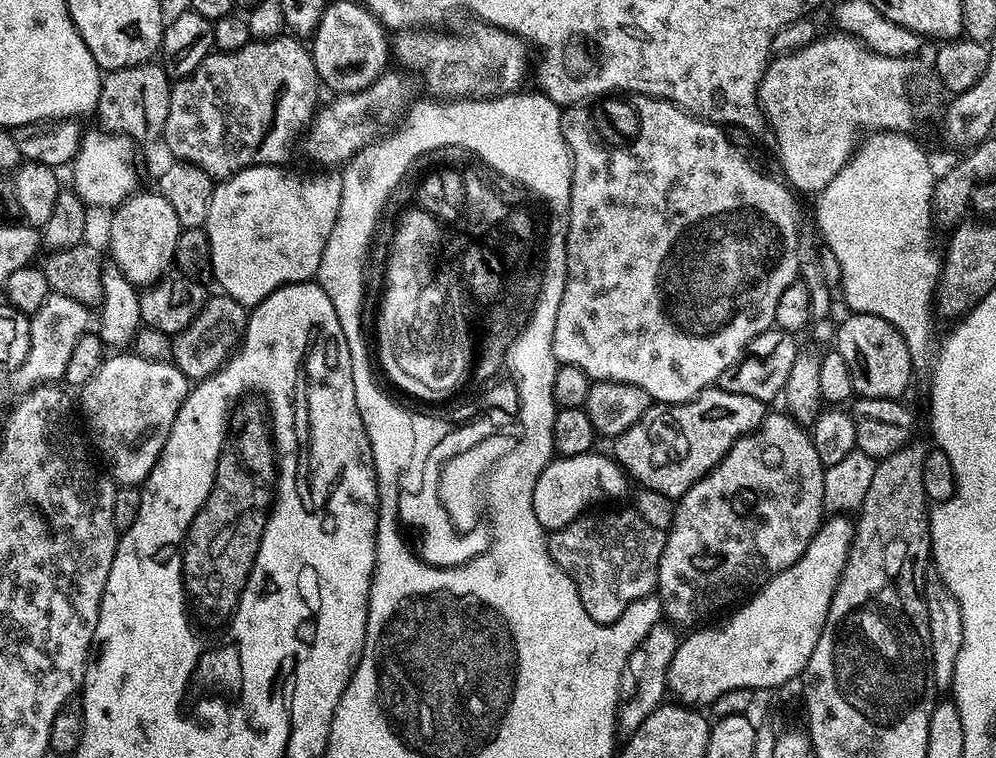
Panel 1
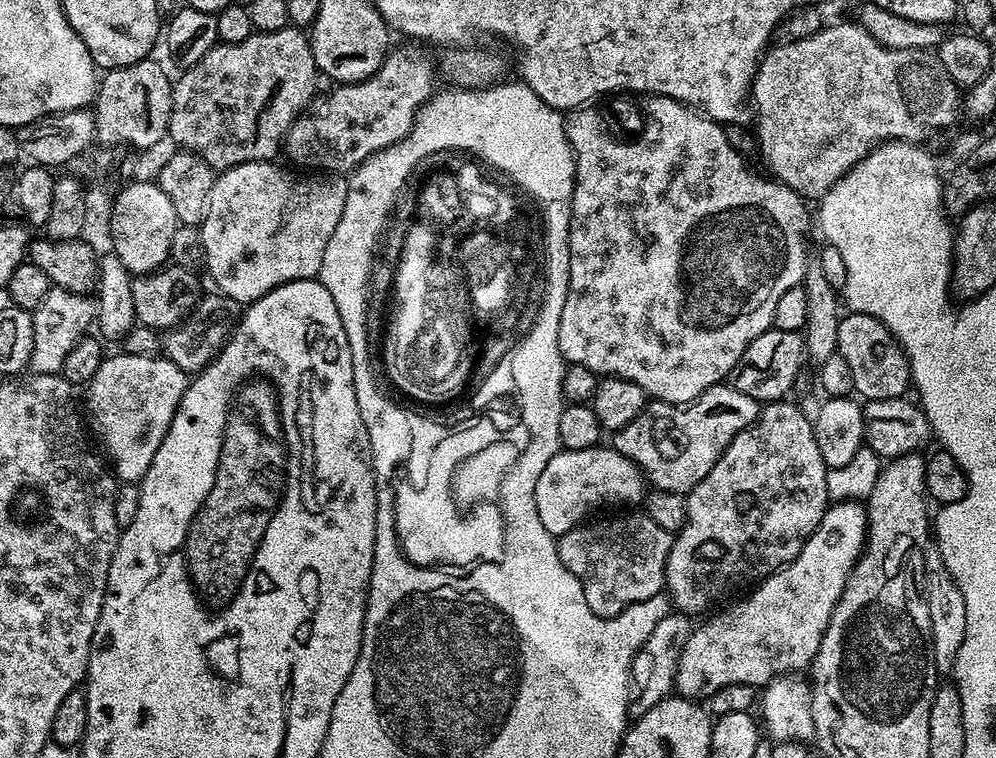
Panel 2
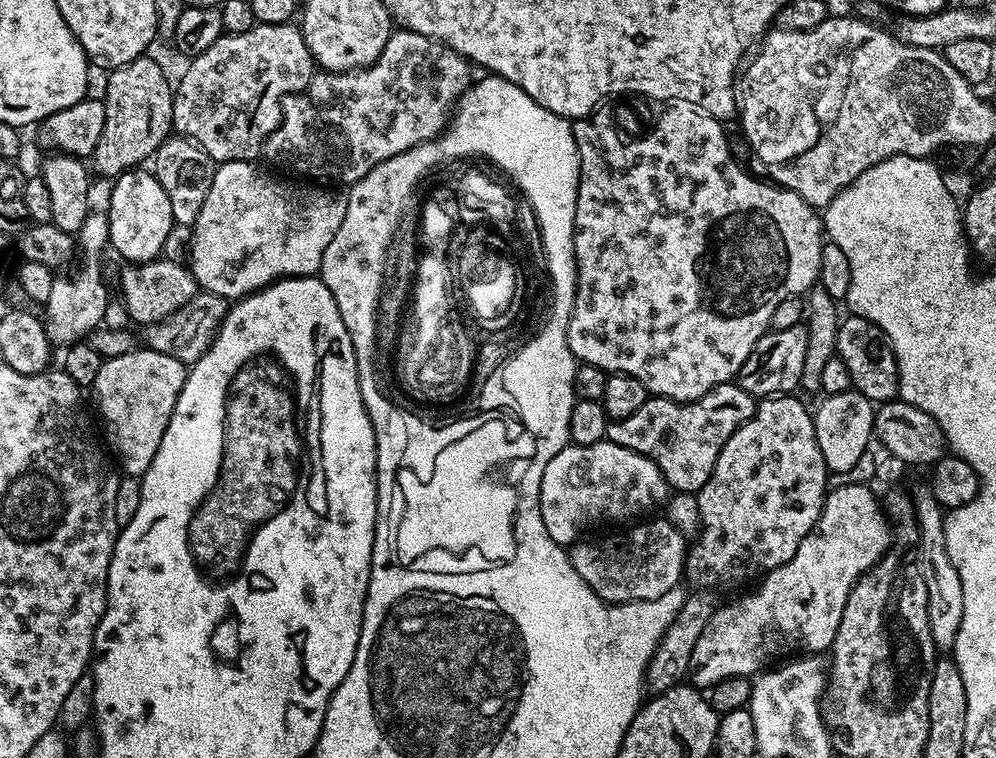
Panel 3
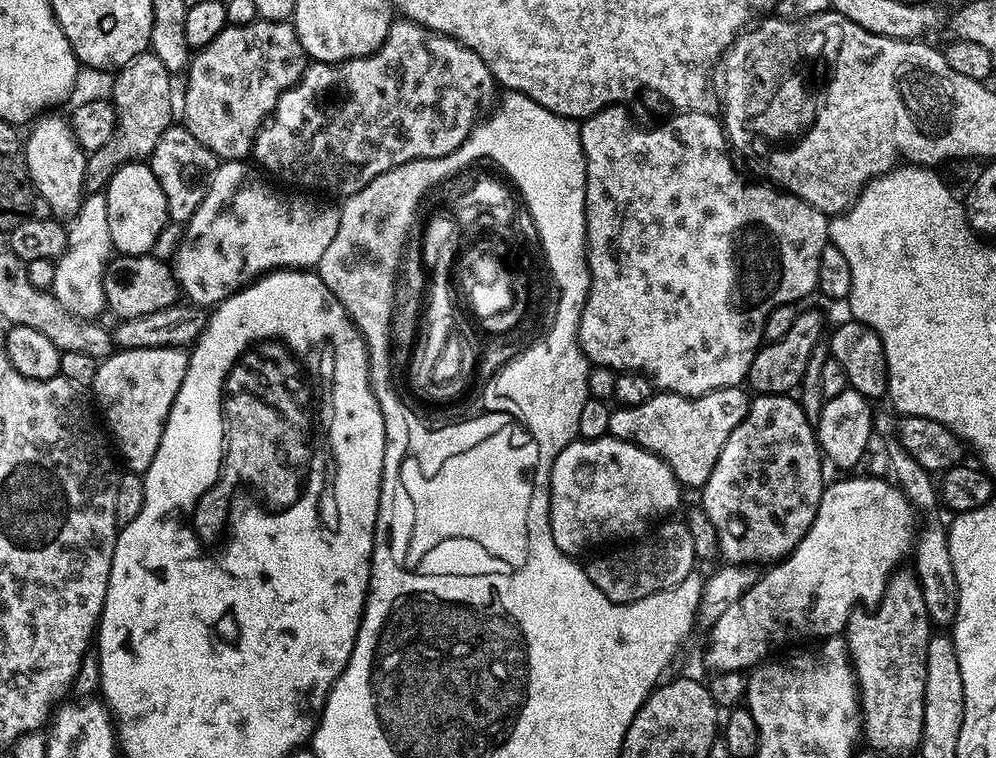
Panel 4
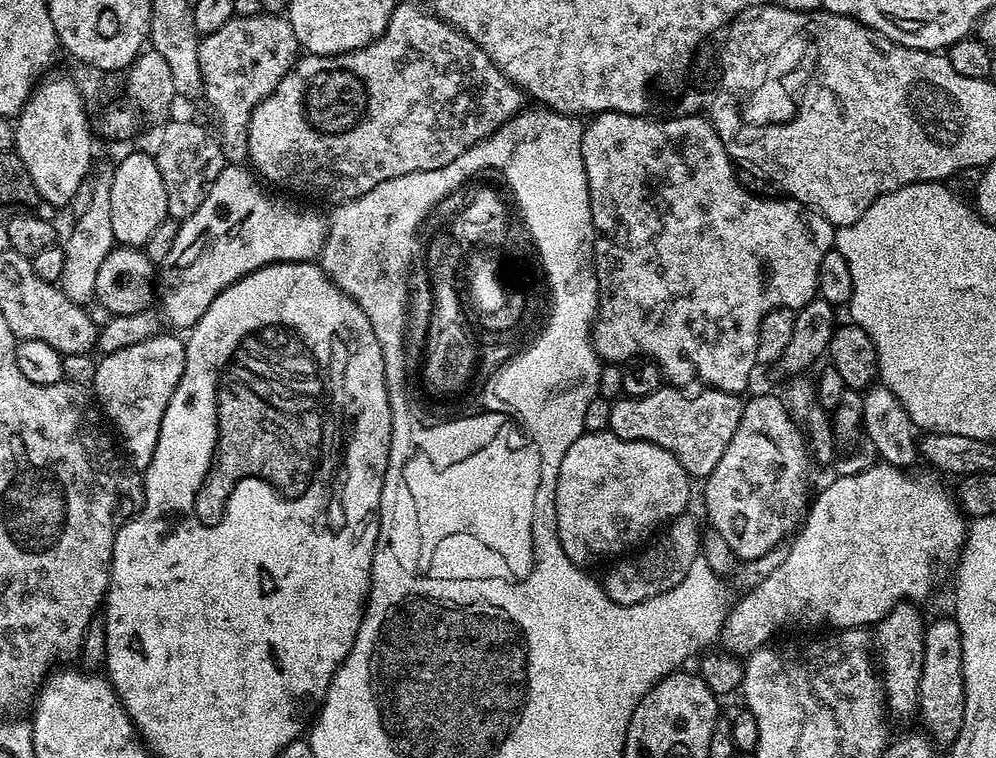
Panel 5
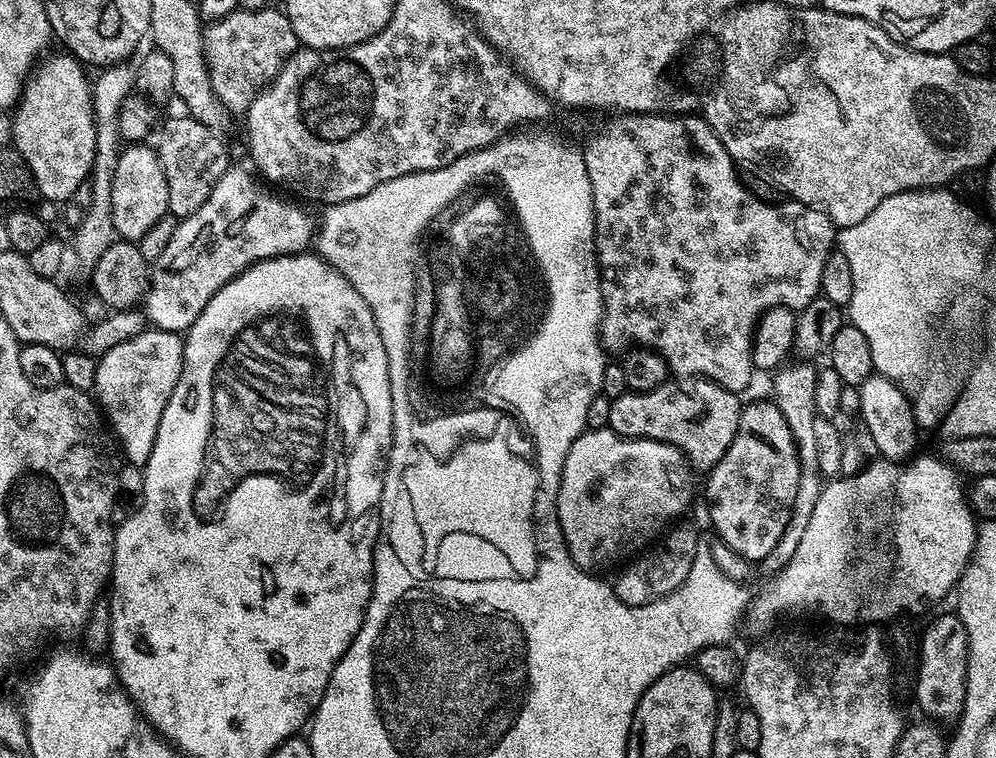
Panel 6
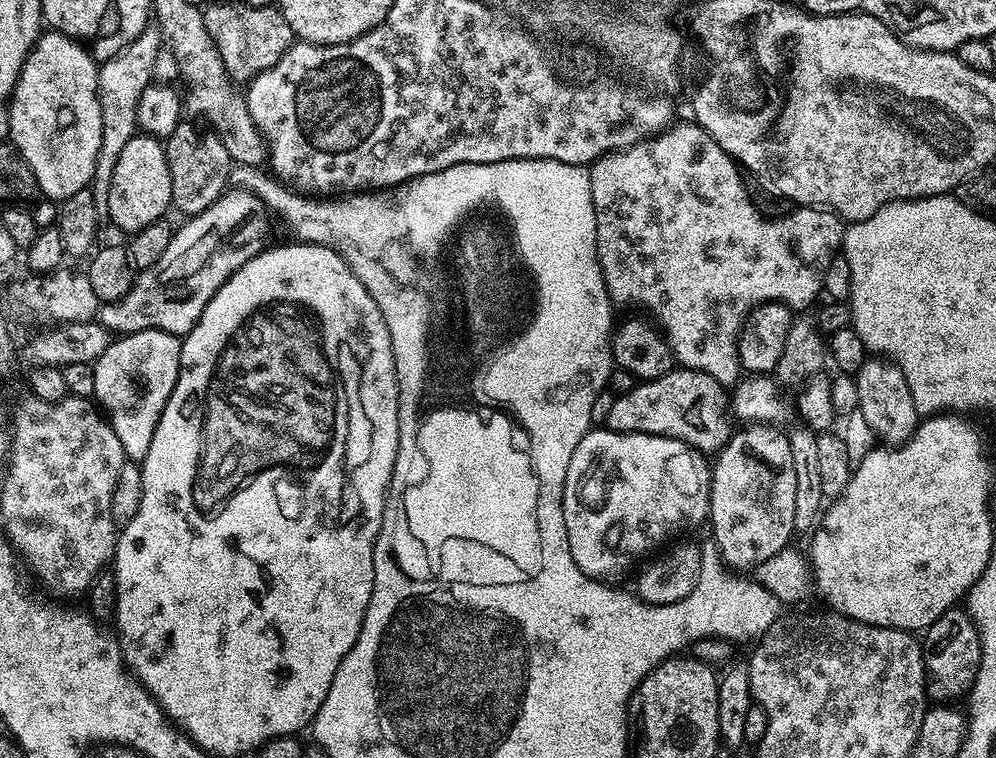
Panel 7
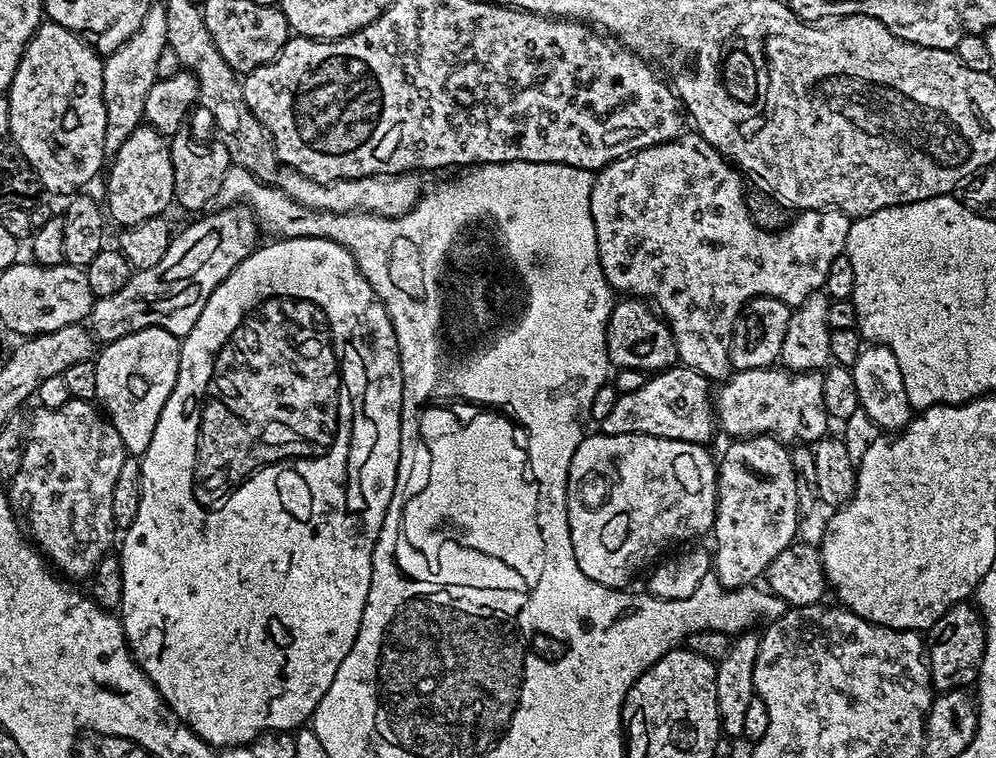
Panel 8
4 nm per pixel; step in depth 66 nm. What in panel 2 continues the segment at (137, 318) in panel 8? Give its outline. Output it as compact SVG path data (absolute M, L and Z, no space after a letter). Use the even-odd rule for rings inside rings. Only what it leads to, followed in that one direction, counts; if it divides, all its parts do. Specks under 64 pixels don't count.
M251 160L245 164L239 164L233 168L225 168L217 175L214 186L210 190L210 202L208 213L204 220L198 225L202 246L204 247L203 267L208 268L208 276L217 284L219 291L225 296L234 298L241 306L253 304L258 298L265 296L270 290L274 290L283 284L289 284L295 280L311 280L319 277L322 266L322 254L326 254L326 246L338 230L338 218L342 218L342 210L346 206L346 194L348 193L348 180L344 178L320 178L324 180L307 180L304 176L295 176L284 168L279 168L279 163L266 160Z

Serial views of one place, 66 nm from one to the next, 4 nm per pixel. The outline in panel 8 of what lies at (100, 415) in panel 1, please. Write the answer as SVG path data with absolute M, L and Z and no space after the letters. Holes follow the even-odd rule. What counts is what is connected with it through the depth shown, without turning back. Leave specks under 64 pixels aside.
M147 328L105 343L101 347L104 348L101 352L99 349L98 355L95 357L98 370L96 400L99 407L106 413L107 419L112 421L114 430L118 430L118 438L122 438L125 453L140 458L150 446L150 438L154 438L158 418L176 385L180 369L180 345L181 341L174 334L161 328Z

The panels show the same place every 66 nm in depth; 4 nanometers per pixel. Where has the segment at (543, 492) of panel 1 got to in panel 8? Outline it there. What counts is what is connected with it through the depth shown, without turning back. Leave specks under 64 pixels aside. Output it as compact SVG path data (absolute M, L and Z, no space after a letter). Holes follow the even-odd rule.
M637 432L595 435L585 435L570 462L570 542L586 578L623 589L624 579L639 568L647 569L661 555L660 548L713 531L718 464L702 444Z

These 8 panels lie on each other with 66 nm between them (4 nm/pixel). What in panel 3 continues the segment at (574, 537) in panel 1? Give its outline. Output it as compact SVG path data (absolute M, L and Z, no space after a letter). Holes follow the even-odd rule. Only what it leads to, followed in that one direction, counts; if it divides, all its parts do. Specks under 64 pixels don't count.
M667 518L647 520L633 523L628 526L633 528L605 540L584 538L571 545L574 570L582 574L584 586L594 590L605 604L631 604L662 598L662 594L677 587L681 583L680 576L682 580L685 575L689 549L686 537Z

